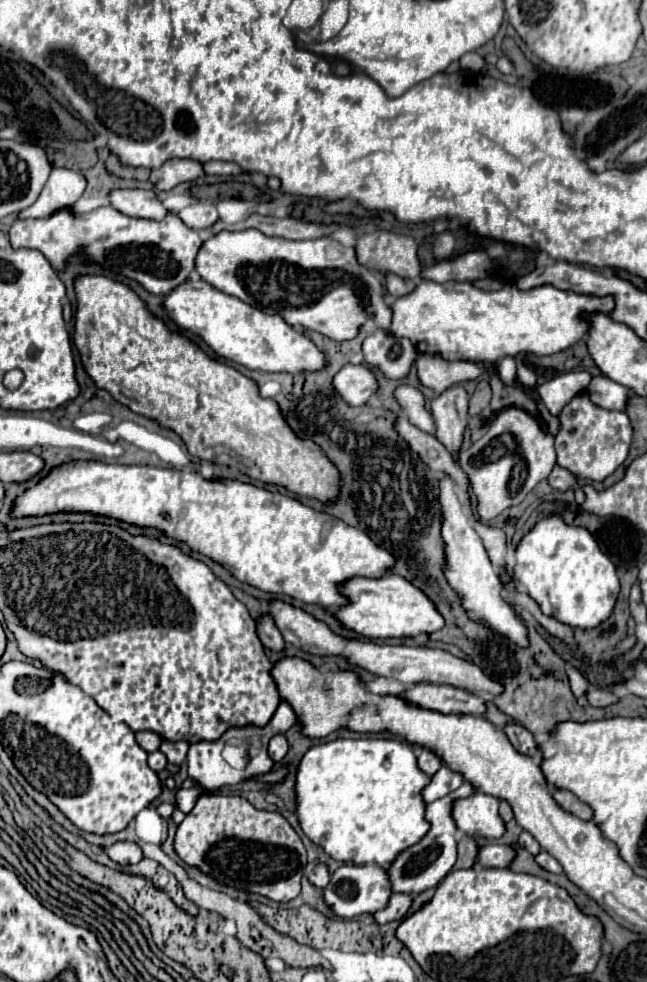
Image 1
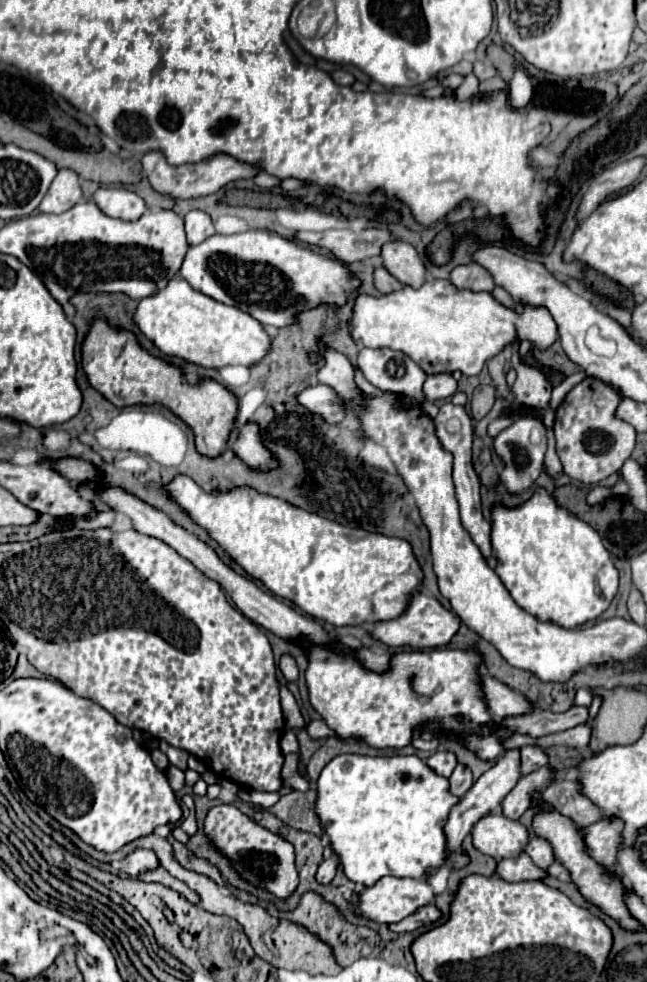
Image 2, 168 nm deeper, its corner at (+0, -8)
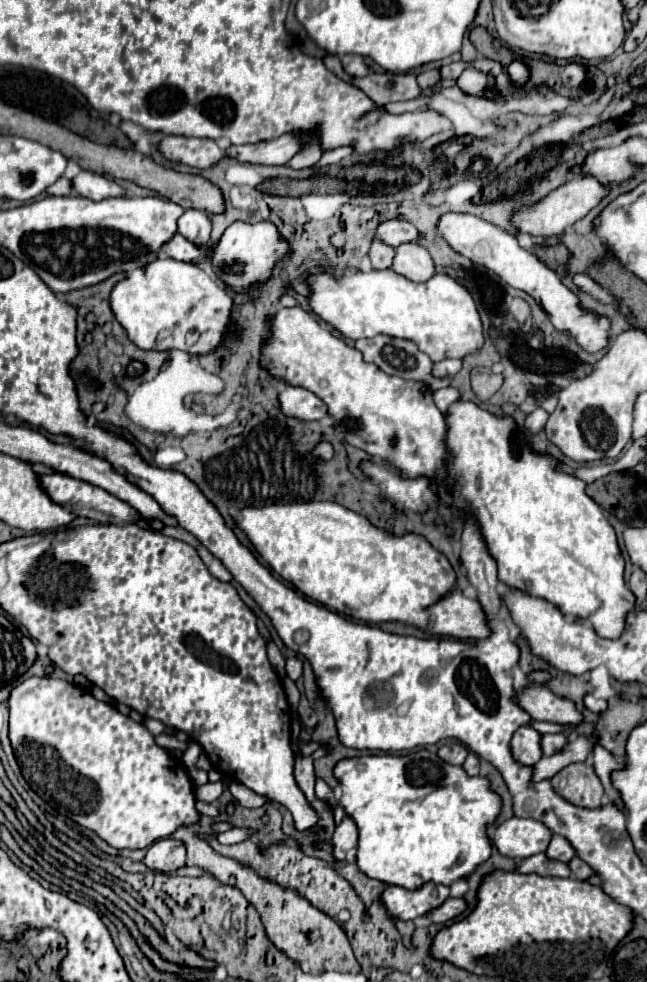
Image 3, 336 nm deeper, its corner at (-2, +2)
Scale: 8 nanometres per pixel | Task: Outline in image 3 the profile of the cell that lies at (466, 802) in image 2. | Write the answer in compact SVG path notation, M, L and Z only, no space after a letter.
M528 723L522 725L512 737L512 753L522 765L536 765L542 759L542 735Z

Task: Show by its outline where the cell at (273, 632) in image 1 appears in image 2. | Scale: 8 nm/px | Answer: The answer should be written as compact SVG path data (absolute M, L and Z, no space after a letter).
M282 655L280 657L280 671L284 673L286 681L296 681L298 679L298 669L296 669L296 661L290 655Z

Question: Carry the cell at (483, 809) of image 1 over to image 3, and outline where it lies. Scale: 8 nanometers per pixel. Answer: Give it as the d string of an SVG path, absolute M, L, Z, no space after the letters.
M512 817L496 827L494 845L500 855L510 859L528 859L536 853L546 853L552 831L536 819Z

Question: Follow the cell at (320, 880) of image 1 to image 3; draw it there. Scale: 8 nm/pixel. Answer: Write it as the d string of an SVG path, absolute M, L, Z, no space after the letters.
M344 815L344 819L336 825L336 831L332 835L332 847L334 847L334 857L342 861L350 849L358 845L358 827L352 821L352 817Z

